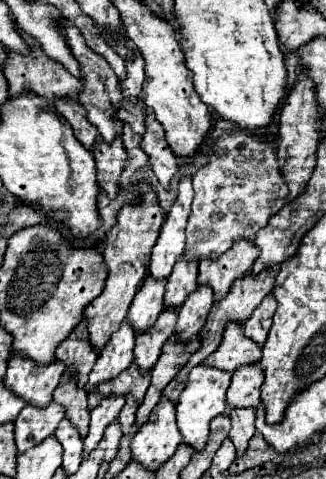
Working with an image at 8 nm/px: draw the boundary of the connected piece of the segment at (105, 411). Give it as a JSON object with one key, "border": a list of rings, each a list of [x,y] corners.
{"border":[[[108,397],[108,399],[102,399],[98,403],[98,407],[92,409],[90,431],[88,431],[88,437],[84,439],[84,455],[82,455],[82,459],[86,459],[90,455],[90,451],[100,443],[104,429],[112,421],[116,421],[116,417],[118,417],[122,407],[124,407],[124,399],[122,397]]]}

